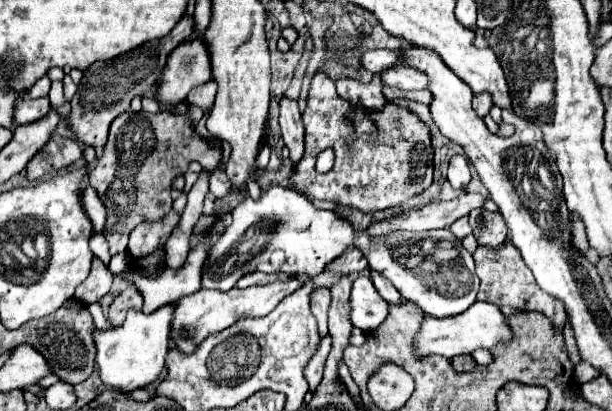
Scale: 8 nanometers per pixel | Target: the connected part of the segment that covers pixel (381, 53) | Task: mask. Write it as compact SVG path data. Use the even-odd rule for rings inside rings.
M376 49L376 51L364 51L360 55L360 65L370 71L370 73L382 73L384 69L396 65L400 61L396 61L396 51L388 51L388 49Z

